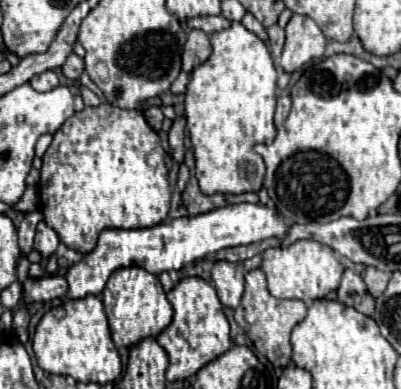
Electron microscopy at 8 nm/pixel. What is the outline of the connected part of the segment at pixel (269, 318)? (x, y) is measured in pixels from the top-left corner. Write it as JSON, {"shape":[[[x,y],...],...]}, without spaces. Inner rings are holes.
{"shape":[[[253,269],[245,273],[245,293],[240,305],[234,310],[234,319],[247,337],[253,341],[255,349],[263,353],[273,365],[285,367],[291,361],[291,329],[305,319],[307,307],[299,299],[277,299],[267,291],[265,273],[261,269]],[[279,353],[279,355],[277,355]]]}

